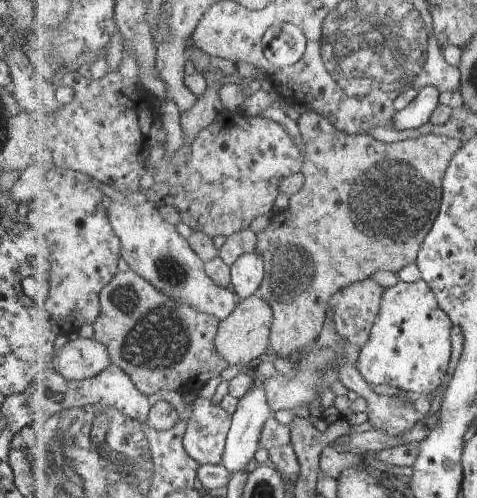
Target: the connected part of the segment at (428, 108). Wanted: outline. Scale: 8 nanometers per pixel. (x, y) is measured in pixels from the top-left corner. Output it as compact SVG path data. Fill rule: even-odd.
M425 86L418 92L418 97L404 110L395 114L395 122L392 127L397 131L415 129L430 122L439 105L439 90L435 86Z

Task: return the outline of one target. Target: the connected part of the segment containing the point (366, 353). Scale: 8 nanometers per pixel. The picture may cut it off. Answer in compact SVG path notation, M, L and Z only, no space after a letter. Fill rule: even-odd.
M424 280L417 282L400 281L393 287L388 287L382 297L382 306L376 326L371 330L369 342L360 351L360 360L357 360L356 368L371 386L394 386L404 389L412 395L426 395L445 379L449 370L449 358L451 358L451 318L443 310L433 288Z

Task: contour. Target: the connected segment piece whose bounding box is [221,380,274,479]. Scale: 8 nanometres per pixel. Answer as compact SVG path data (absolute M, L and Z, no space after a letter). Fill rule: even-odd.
M261 380L255 381L256 387L239 402L237 413L233 417L230 434L227 436L226 450L221 463L229 470L230 479L243 472L245 466L253 460L261 430L273 416L265 386Z

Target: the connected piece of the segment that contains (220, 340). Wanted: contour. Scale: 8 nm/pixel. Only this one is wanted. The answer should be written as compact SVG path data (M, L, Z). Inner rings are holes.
M259 293L240 300L230 318L221 320L215 336L219 354L229 365L243 366L259 358L261 354L270 353L274 315L271 306L259 296Z

